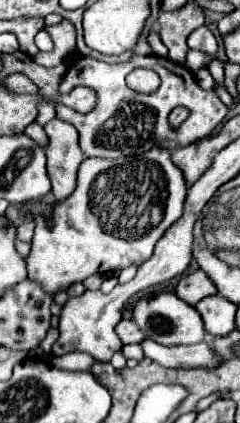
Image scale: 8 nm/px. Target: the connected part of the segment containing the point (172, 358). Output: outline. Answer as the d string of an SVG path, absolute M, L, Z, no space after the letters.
M145 339L141 343L141 347L143 347L145 357L157 361L163 367L183 367L183 369L189 369L189 367L215 367L221 361L209 349L209 345L205 341L201 341L197 345L187 345L187 347L181 347L181 345L165 347L165 345L159 345L151 339Z

